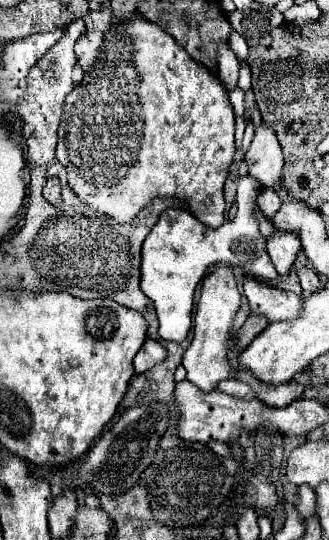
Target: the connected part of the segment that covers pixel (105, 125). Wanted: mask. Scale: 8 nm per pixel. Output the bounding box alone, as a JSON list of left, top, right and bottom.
[57,18,235,228]

